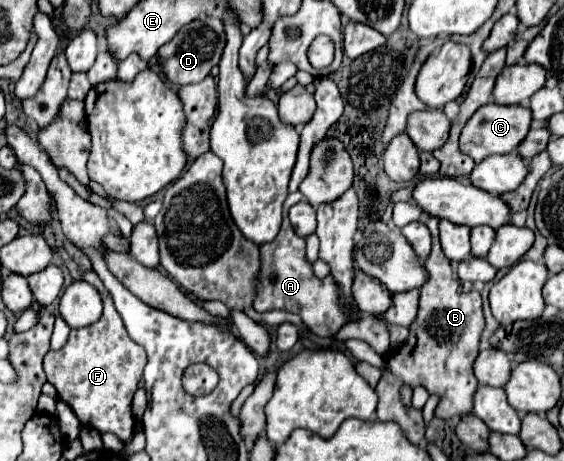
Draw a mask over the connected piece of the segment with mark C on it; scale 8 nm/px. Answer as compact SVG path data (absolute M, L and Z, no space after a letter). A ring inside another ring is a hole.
M485 104L473 118L463 126L461 138L459 138L459 148L471 156L477 162L485 160L487 156L493 154L509 154L513 152L529 134L529 124L531 124L531 110L527 106L515 104L515 106L501 106L501 104Z

